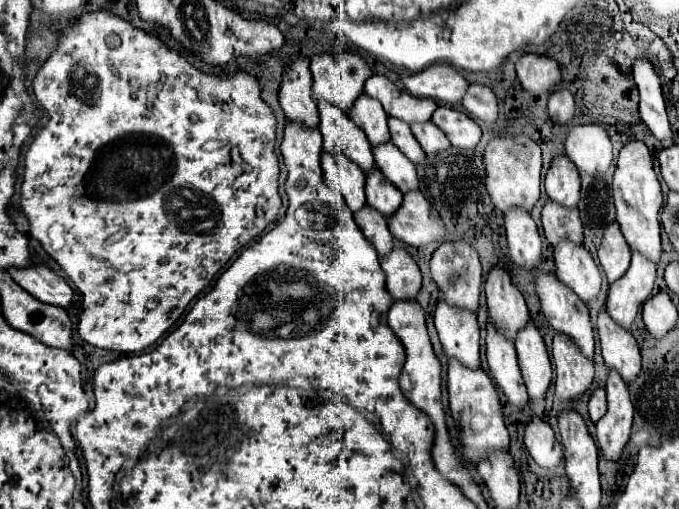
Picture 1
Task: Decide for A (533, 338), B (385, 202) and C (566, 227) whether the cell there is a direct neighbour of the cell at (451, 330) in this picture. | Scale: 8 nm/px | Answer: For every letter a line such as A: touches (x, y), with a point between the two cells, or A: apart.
A: apart
B: apart
C: apart

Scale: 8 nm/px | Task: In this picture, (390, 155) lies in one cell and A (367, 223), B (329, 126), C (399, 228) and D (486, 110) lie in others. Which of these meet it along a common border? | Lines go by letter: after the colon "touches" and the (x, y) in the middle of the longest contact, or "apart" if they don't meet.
A: apart
B: touches (372, 156)
C: touches (410, 190)
D: apart

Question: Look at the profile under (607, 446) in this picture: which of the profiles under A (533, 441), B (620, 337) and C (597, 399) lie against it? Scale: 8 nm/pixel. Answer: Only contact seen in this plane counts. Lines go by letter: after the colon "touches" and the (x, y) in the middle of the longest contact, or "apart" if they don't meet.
A: apart
B: touches (619, 374)
C: touches (606, 406)

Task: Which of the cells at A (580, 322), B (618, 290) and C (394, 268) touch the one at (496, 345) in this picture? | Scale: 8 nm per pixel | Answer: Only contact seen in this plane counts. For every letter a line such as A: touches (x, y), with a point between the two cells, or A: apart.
A: apart
B: apart
C: apart

